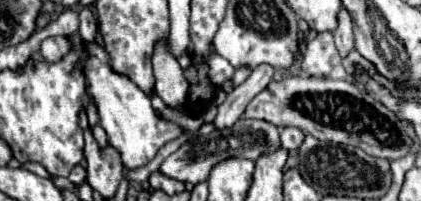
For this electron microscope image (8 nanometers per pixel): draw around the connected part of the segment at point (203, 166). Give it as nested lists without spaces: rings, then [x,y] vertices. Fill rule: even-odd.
[[[241,118],[239,122],[235,122],[233,128],[227,130],[213,130],[209,136],[199,136],[193,142],[183,144],[177,152],[173,152],[169,158],[163,160],[159,172],[167,178],[179,180],[179,182],[191,182],[191,184],[199,184],[205,182],[211,168],[221,162],[227,160],[231,156],[239,156],[239,158],[249,158],[249,160],[257,160],[261,154],[271,154],[279,148],[279,130],[265,122],[265,120],[247,120]]]

